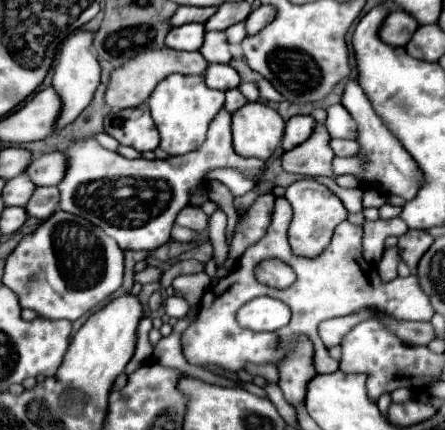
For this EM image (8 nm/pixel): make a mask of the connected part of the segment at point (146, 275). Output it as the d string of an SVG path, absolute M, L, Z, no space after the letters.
M147 267L147 269L139 271L139 273L135 273L135 281L139 281L139 283L153 283L153 281L161 279L161 273L163 271L159 267Z

